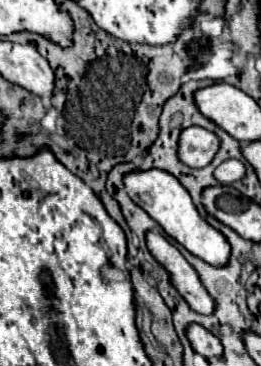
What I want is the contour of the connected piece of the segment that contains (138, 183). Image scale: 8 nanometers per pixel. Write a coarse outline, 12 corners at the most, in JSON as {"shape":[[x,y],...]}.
{"shape":[[131,171],[127,195],[195,257],[225,265],[227,239],[167,171]]}

